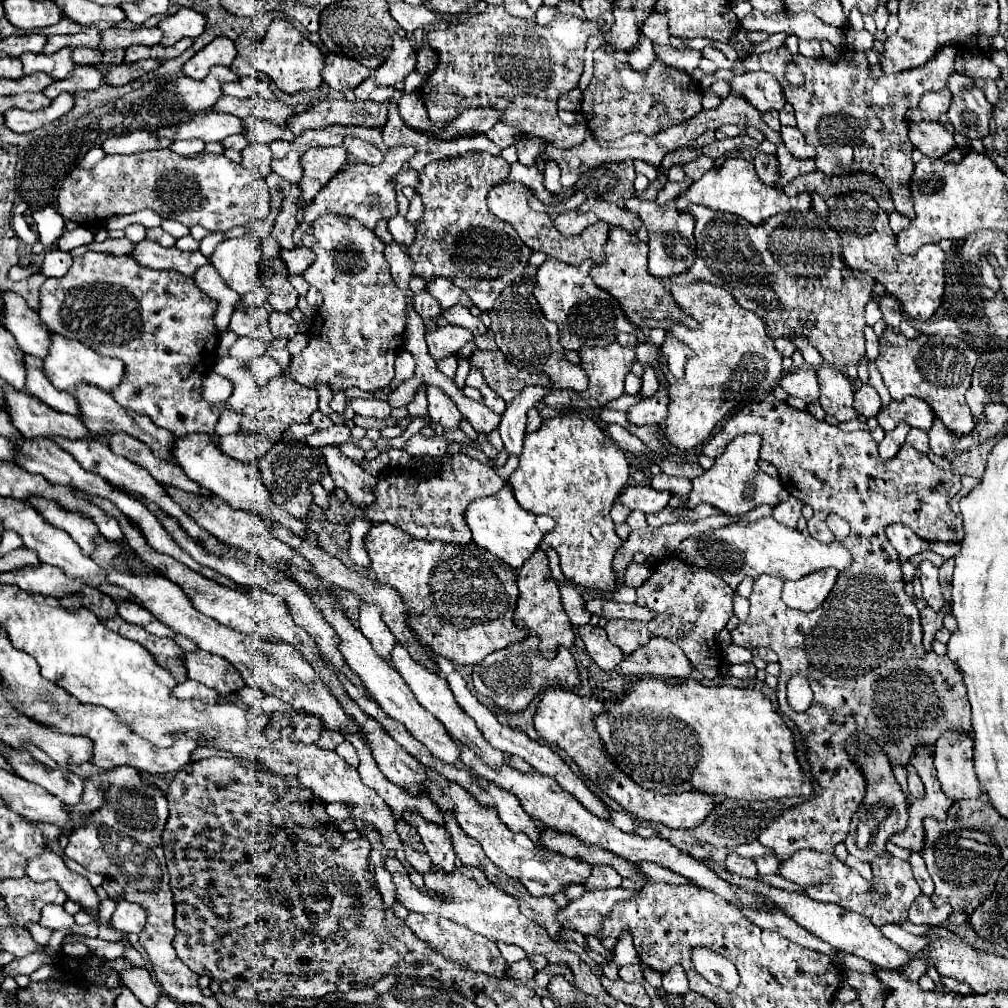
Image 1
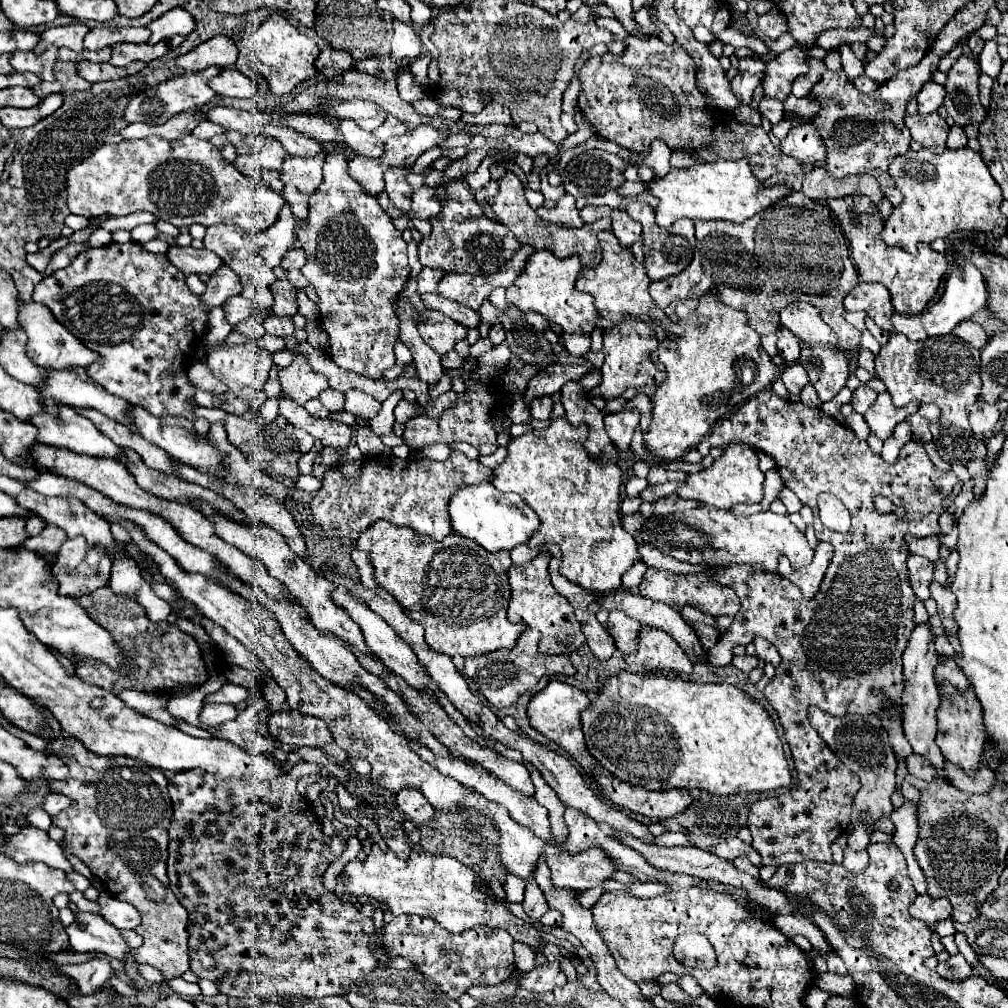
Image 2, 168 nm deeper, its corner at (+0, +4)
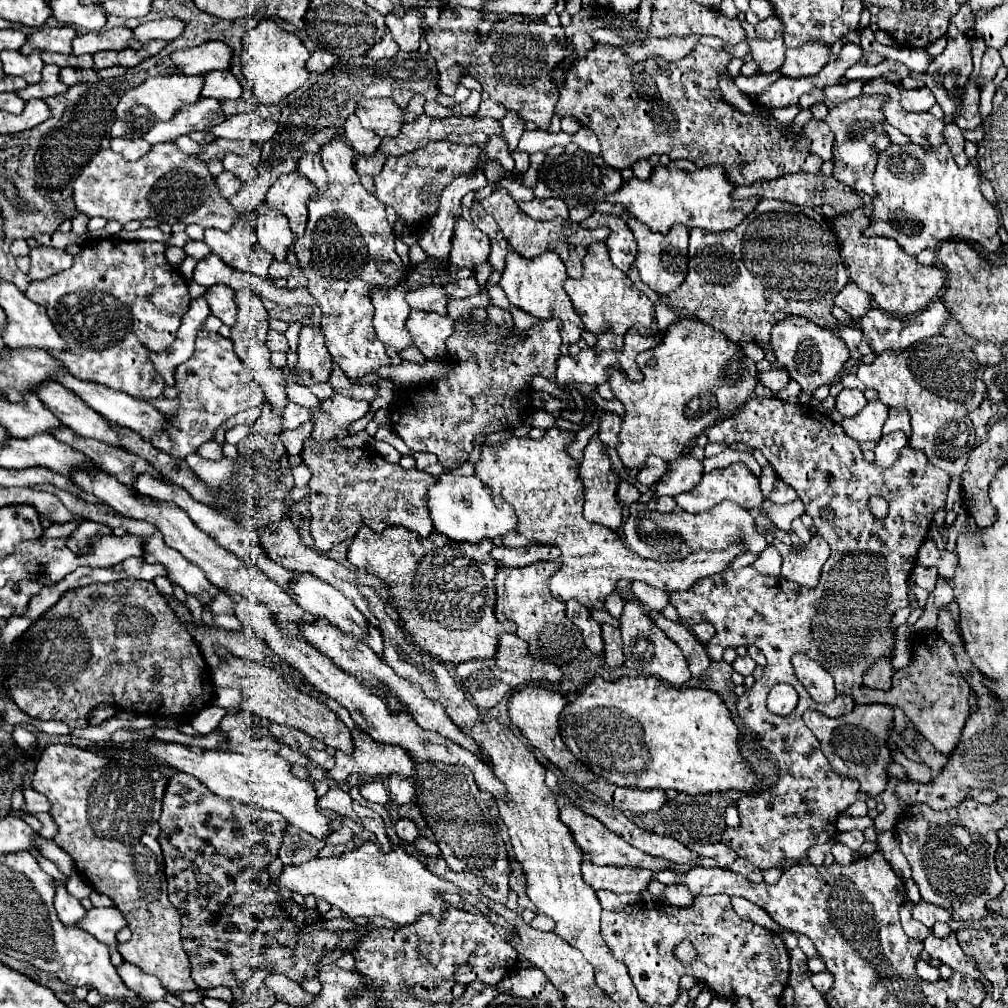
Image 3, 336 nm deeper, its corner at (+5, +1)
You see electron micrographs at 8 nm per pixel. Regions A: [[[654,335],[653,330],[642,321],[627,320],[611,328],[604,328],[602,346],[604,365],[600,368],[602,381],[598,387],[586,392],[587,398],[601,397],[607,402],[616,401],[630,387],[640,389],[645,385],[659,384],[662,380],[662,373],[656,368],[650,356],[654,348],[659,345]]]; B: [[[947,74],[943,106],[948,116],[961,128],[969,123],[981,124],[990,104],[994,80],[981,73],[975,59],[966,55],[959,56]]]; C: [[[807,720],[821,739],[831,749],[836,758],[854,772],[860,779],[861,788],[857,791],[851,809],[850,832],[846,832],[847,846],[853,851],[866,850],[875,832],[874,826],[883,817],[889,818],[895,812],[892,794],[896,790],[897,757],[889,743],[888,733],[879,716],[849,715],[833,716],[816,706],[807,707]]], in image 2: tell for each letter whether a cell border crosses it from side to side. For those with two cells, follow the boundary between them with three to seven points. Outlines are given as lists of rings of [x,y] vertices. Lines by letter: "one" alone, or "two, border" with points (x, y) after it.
A: one
B: two, border (981, 73), (978, 76), (978, 100), (986, 110)
C: one

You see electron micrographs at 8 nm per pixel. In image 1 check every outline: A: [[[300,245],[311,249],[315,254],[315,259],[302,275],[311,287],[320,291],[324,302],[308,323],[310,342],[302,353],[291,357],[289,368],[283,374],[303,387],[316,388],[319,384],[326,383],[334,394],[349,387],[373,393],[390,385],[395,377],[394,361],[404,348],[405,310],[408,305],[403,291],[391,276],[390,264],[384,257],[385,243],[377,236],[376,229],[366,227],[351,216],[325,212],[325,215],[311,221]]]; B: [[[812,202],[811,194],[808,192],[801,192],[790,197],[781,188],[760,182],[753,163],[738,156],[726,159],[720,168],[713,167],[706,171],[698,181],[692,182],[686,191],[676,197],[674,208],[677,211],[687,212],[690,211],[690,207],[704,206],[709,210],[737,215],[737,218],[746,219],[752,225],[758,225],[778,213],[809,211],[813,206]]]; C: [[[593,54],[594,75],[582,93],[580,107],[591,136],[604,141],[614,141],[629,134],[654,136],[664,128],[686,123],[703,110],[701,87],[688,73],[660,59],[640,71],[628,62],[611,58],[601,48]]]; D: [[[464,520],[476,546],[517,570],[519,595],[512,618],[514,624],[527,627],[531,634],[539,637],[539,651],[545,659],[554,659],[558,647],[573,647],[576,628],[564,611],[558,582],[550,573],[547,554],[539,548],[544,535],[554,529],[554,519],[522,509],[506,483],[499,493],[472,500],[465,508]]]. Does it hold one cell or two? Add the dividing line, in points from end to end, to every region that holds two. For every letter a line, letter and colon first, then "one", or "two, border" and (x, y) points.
A: one
B: one
C: one
D: two, border (538, 548), (527, 559), (516, 569)

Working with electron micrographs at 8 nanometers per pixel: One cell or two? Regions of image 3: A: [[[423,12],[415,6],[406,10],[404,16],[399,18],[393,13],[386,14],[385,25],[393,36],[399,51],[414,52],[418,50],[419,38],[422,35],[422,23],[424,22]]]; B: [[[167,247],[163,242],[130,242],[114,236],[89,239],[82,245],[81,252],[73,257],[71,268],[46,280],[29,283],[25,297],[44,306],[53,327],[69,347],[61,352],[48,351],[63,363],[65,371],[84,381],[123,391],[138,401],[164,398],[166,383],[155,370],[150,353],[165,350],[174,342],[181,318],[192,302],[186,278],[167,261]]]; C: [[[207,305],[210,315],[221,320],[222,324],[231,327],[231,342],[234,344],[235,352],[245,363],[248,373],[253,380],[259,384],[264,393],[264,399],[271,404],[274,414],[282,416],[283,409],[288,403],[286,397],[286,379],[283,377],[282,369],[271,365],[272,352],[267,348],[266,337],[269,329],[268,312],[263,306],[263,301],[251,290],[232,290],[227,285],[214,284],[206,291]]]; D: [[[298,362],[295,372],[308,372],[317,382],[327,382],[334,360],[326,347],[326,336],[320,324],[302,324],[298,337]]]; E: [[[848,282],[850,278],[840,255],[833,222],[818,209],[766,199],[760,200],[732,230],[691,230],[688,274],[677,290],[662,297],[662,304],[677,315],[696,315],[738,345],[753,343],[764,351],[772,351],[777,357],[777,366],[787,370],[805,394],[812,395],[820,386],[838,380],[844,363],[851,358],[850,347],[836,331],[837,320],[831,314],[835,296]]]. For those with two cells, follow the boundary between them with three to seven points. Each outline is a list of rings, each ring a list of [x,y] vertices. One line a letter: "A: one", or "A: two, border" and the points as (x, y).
A: one
B: one
C: two, border (236, 291), (235, 300), (239, 311), (236, 322), (231, 327)
D: one
E: two, border (835, 329), (828, 330), (807, 317), (791, 315), (771, 329), (769, 345), (772, 350)

